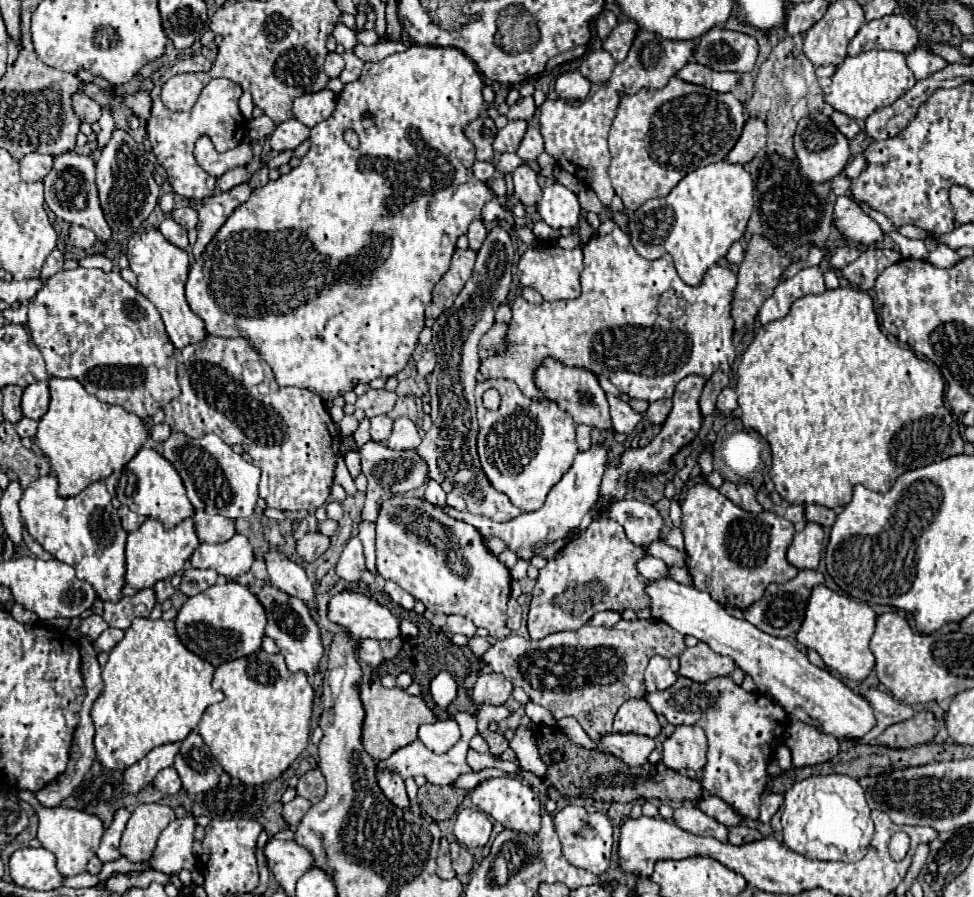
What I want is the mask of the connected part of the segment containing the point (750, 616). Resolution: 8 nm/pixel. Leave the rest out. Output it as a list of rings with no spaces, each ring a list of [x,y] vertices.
[[[802,569],[798,571],[798,575],[786,583],[772,583],[766,587],[766,593],[762,599],[758,599],[756,603],[752,603],[746,611],[744,611],[744,619],[750,621],[752,625],[756,625],[760,631],[774,635],[774,637],[792,637],[802,621],[804,621],[804,613],[806,613],[806,605],[808,605],[808,597],[810,591],[824,583],[824,575],[814,571],[814,569]]]

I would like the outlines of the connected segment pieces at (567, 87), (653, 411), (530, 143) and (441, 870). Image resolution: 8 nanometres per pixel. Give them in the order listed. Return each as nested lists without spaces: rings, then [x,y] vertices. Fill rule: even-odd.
[[[568,71],[556,79],[554,91],[558,93],[560,99],[584,101],[590,93],[590,81],[580,71]]]
[[[660,399],[660,401],[650,403],[646,415],[648,415],[650,423],[654,423],[654,425],[662,425],[662,423],[666,421],[670,409],[672,409],[672,401],[670,401],[670,399]]]
[[[530,125],[522,143],[520,143],[520,147],[518,147],[518,151],[516,151],[516,155],[524,161],[536,161],[542,151],[544,151],[544,139],[542,139],[538,127]]]
[[[442,837],[440,841],[440,851],[438,851],[438,877],[440,879],[452,879],[456,877],[452,865],[450,865],[450,853],[448,853],[448,839]]]

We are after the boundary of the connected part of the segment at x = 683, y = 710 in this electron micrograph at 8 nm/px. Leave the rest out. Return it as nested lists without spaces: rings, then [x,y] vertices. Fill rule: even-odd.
[[[680,675],[672,687],[646,695],[646,701],[656,715],[664,715],[672,725],[700,725],[706,731],[712,739],[712,757],[706,759],[700,775],[702,789],[726,801],[738,815],[758,819],[760,797],[768,785],[768,761],[784,739],[784,709],[760,693],[744,691],[732,677],[696,683]]]

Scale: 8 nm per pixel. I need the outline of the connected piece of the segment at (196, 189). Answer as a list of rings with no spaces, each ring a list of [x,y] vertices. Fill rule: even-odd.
[[[194,55],[190,59],[184,59],[184,61],[176,63],[172,69],[168,69],[154,83],[152,117],[148,121],[148,135],[152,141],[152,153],[156,155],[158,163],[166,169],[166,175],[168,175],[168,181],[170,181],[174,193],[188,197],[188,199],[204,199],[204,197],[211,196],[216,184],[216,178],[207,174],[194,159],[196,137],[200,137],[200,133],[208,133],[216,151],[224,153],[224,151],[240,145],[240,141],[246,137],[246,131],[248,131],[246,119],[242,117],[242,113],[238,109],[238,99],[242,95],[242,89],[238,83],[234,83],[230,79],[212,79],[202,89],[198,101],[194,103],[194,107],[190,111],[178,113],[178,111],[170,111],[168,107],[164,107],[164,103],[160,101],[160,85],[164,85],[176,73],[200,73],[200,71],[210,71],[210,61],[202,55]]]

